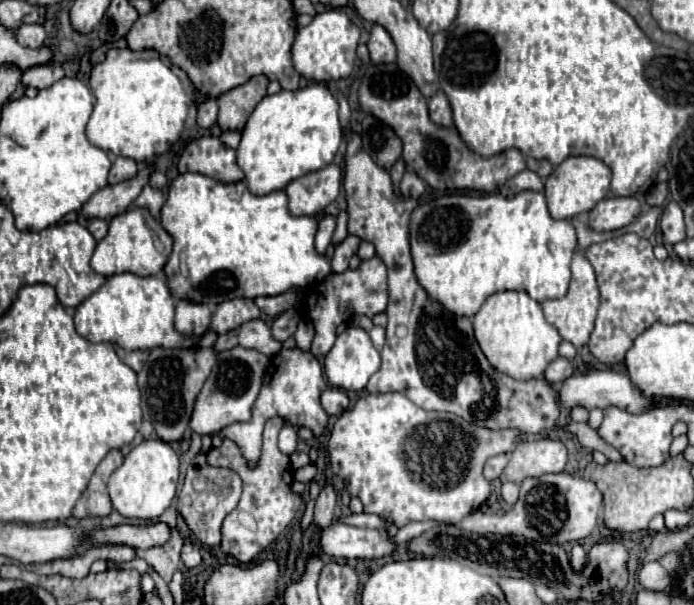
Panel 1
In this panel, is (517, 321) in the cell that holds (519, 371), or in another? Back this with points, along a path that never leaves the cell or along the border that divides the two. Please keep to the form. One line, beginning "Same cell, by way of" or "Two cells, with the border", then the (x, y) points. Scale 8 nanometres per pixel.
Same cell, by way of (519, 347)

